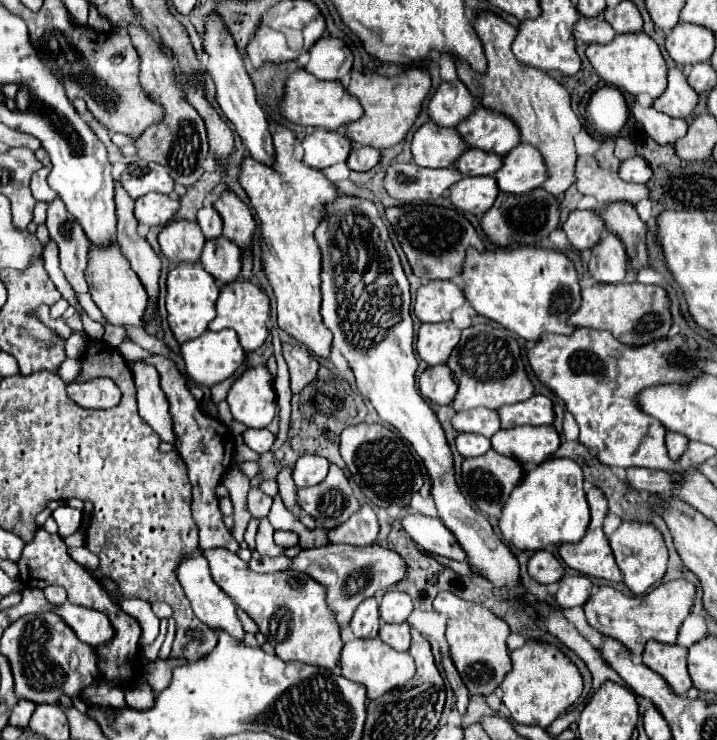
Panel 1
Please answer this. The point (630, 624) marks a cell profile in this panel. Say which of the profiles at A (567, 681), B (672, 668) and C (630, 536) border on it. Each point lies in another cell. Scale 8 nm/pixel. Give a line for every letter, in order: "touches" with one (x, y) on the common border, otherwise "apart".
A: apart
B: touches (656, 640)
C: touches (642, 593)

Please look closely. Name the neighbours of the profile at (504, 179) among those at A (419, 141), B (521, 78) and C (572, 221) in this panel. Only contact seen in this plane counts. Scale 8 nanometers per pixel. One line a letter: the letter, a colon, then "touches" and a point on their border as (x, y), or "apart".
A: apart
B: touches (542, 158)
C: apart

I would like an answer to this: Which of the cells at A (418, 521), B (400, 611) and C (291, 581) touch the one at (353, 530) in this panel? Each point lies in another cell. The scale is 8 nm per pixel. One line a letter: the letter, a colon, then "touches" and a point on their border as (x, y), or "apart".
A: apart
B: apart
C: apart

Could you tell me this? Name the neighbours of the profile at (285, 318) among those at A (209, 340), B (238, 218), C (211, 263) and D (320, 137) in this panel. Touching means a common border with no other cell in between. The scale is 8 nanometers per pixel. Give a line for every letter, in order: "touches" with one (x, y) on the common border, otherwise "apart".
A: apart
B: touches (253, 215)
C: apart
D: touches (308, 164)

